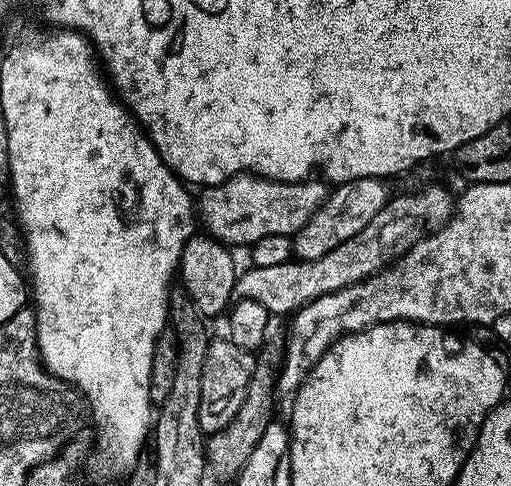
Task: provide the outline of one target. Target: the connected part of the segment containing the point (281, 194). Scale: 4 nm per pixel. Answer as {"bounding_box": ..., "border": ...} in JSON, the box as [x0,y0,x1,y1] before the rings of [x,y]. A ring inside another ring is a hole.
{"bounding_box":[200,172,328,247],"border":[[[243,172],[229,178],[227,182],[221,182],[219,186],[211,186],[205,191],[206,194],[200,198],[200,218],[206,221],[205,229],[213,237],[229,244],[231,247],[249,247],[262,237],[288,234],[297,235],[299,230],[303,230],[322,203],[328,197],[327,183],[307,180],[304,182],[277,182],[275,178],[263,178],[253,172]]]}

